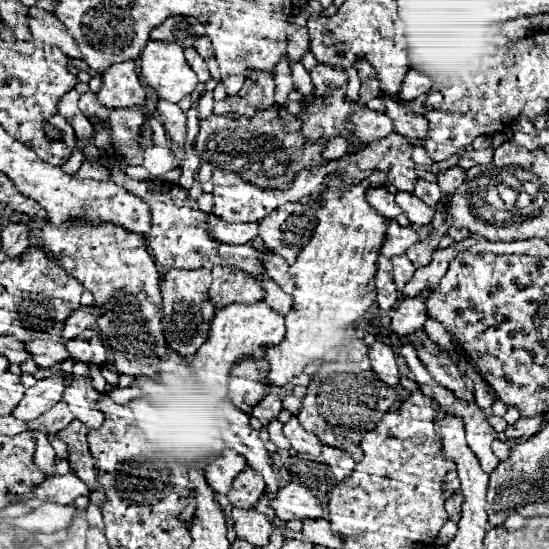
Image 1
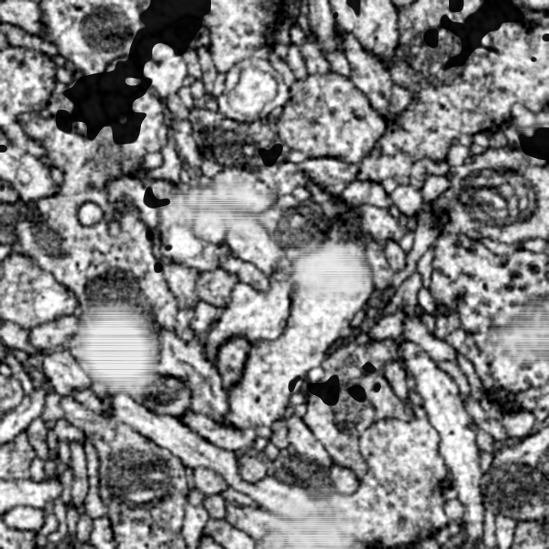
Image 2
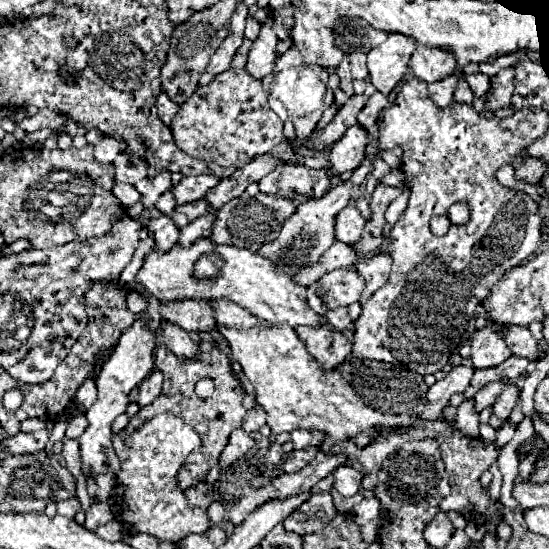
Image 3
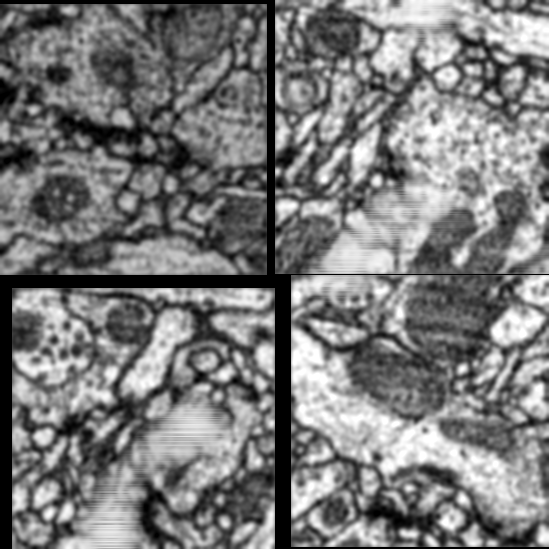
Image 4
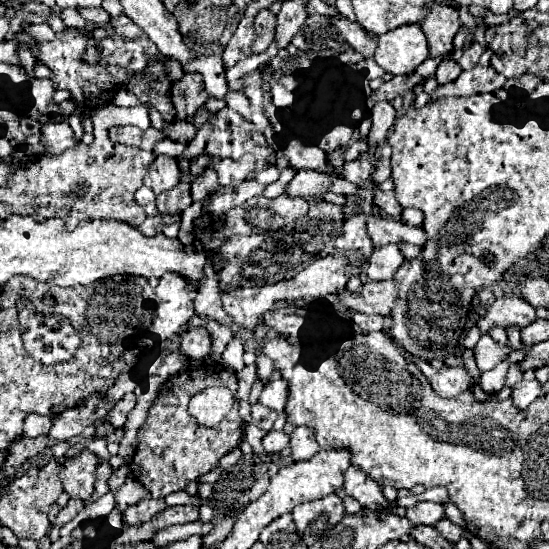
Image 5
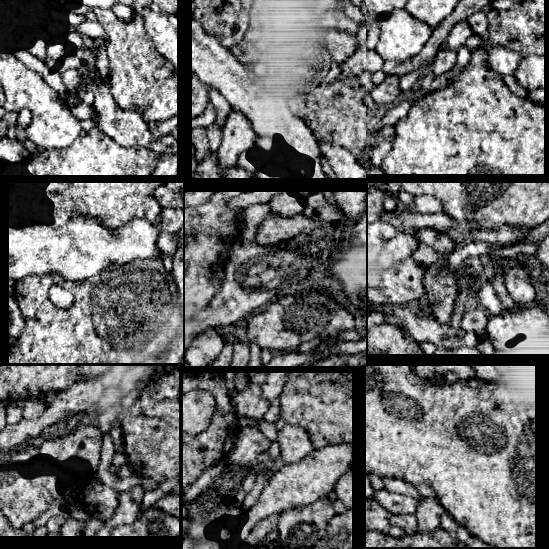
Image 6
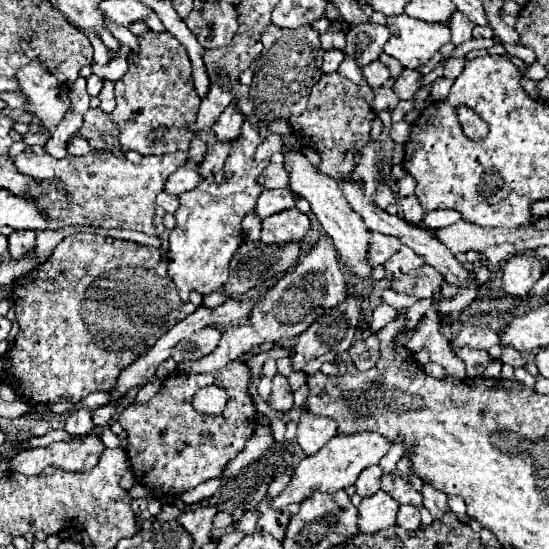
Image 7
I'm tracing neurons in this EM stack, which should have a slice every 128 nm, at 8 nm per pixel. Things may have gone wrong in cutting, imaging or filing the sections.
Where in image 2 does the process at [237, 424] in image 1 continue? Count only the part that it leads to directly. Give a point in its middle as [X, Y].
[124, 302]

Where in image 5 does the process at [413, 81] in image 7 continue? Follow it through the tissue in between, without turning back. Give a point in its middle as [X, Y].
[384, 114]

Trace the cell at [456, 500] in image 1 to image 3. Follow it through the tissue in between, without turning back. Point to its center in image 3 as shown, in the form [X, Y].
[101, 514]

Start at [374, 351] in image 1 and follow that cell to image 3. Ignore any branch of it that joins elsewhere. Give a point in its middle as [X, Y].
[150, 390]

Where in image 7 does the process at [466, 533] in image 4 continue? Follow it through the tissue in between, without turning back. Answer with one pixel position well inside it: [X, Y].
[437, 501]

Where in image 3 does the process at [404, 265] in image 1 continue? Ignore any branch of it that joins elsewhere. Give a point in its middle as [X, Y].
[167, 232]

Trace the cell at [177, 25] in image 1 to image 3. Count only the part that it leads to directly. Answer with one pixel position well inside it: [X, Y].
[351, 35]

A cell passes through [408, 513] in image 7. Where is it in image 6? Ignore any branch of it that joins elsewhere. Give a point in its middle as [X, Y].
[408, 522]

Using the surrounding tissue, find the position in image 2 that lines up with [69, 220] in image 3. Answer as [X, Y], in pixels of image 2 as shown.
[479, 220]

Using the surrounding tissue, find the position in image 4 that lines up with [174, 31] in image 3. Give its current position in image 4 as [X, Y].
[166, 34]

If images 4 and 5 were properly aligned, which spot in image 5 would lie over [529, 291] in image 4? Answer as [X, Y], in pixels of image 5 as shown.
[513, 293]

